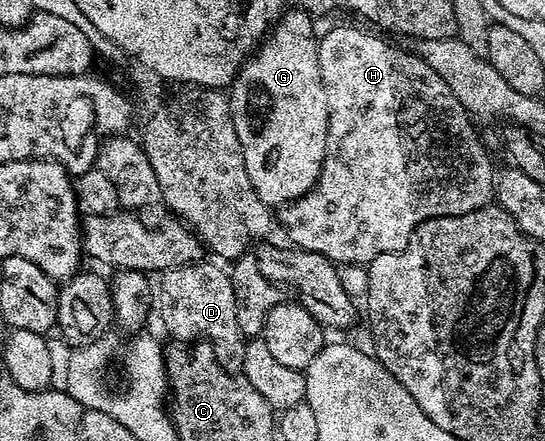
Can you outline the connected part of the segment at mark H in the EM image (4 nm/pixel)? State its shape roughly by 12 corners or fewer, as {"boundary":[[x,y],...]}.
{"boundary":[[367,27],[319,37],[328,103],[289,245],[337,266],[493,203],[454,90]]}

